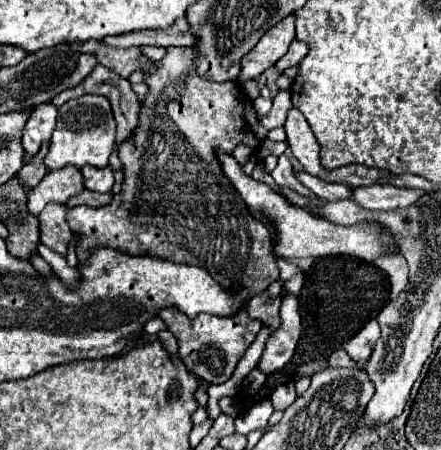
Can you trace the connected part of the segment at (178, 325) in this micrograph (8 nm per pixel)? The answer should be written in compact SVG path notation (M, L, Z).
M250 296L244 300L244 304L232 316L200 314L194 320L190 320L176 306L166 306L158 312L158 316L164 320L166 328L176 336L178 354L192 374L196 374L202 380L212 382L212 384L222 384L232 376L236 364L240 362L240 358L244 356L248 346L254 342L258 330L262 328L260 320L252 320L248 316L248 312L246 312L248 300L250 300Z

